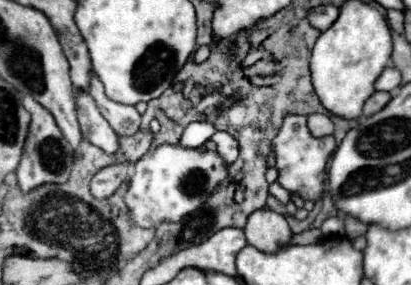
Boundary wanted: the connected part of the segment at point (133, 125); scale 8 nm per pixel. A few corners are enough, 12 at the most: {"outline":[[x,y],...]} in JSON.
{"outline":[[95,73],[89,95],[117,135],[139,131],[141,115],[133,105],[111,101]]}

